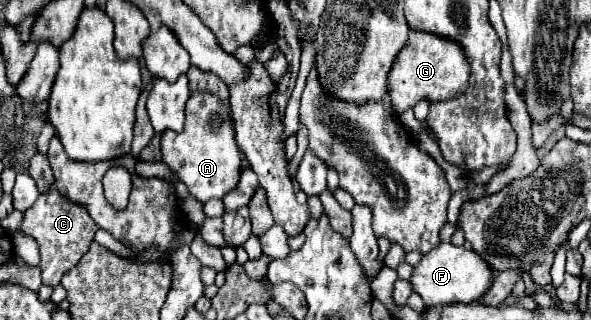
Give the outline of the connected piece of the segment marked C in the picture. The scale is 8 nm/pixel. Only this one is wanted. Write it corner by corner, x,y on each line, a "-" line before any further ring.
56,187
50,189
50,193
44,193
36,199
34,207
24,211
24,219
22,225
18,227
20,233
36,239
38,247
40,247
40,271
42,271
42,283
56,287
62,279
62,275
66,271
70,271
80,259
82,255
88,251
94,233
98,231
98,225
94,223
94,219
86,213
84,207
68,203
58,191

